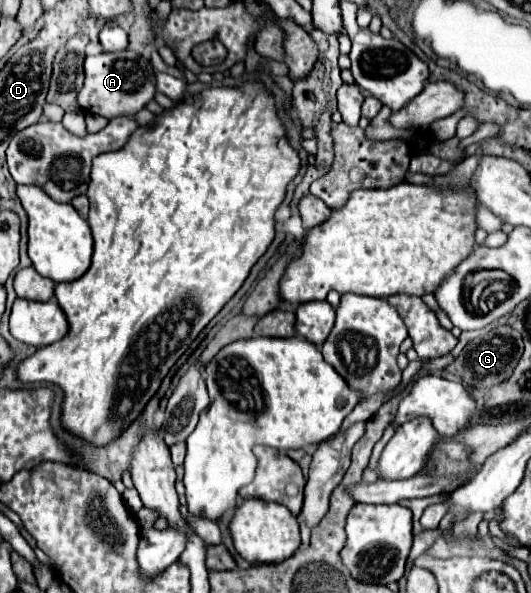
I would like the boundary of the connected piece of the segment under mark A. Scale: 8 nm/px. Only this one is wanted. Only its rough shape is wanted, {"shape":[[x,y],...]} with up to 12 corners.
{"shape":[[131,50],[85,58],[81,110],[111,120],[155,98],[155,68]]}

